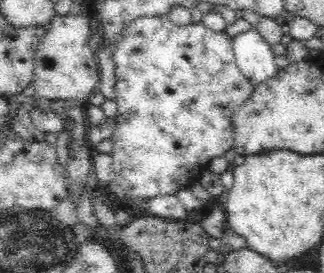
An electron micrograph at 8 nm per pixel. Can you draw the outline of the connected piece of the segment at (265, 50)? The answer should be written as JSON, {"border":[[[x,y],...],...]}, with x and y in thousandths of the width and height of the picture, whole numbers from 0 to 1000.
{"border":[[[784,103],[722,132],[719,201],[728,242],[781,315],[836,289],[861,260],[833,165]]]}

